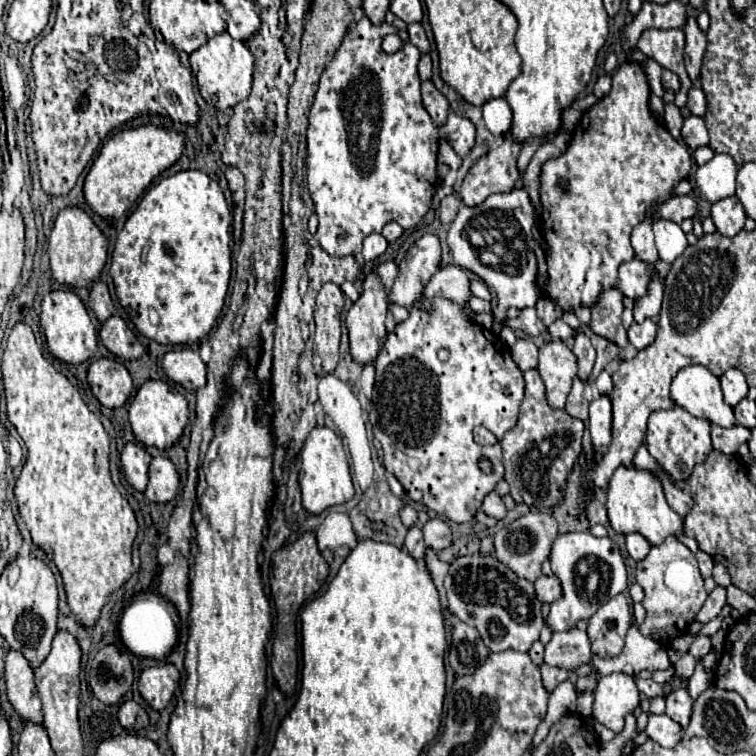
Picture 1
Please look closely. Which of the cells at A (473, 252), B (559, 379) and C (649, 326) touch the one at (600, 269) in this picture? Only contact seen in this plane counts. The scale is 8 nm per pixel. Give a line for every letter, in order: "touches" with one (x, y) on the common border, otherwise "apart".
A: touches (535, 283)
B: apart
C: apart

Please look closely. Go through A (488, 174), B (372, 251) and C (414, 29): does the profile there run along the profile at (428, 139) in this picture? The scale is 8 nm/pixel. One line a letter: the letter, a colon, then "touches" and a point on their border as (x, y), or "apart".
A: apart
B: touches (364, 239)
C: touches (412, 43)

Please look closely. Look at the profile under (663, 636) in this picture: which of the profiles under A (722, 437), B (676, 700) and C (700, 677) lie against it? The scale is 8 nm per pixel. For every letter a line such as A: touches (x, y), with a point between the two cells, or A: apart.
A: apart
B: apart
C: apart

